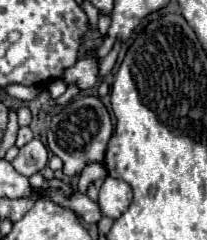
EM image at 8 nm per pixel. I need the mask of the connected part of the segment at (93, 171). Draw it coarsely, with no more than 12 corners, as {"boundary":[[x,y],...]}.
{"boundary":[[89,163],[79,173],[79,191],[105,179],[107,171],[101,163]]}

